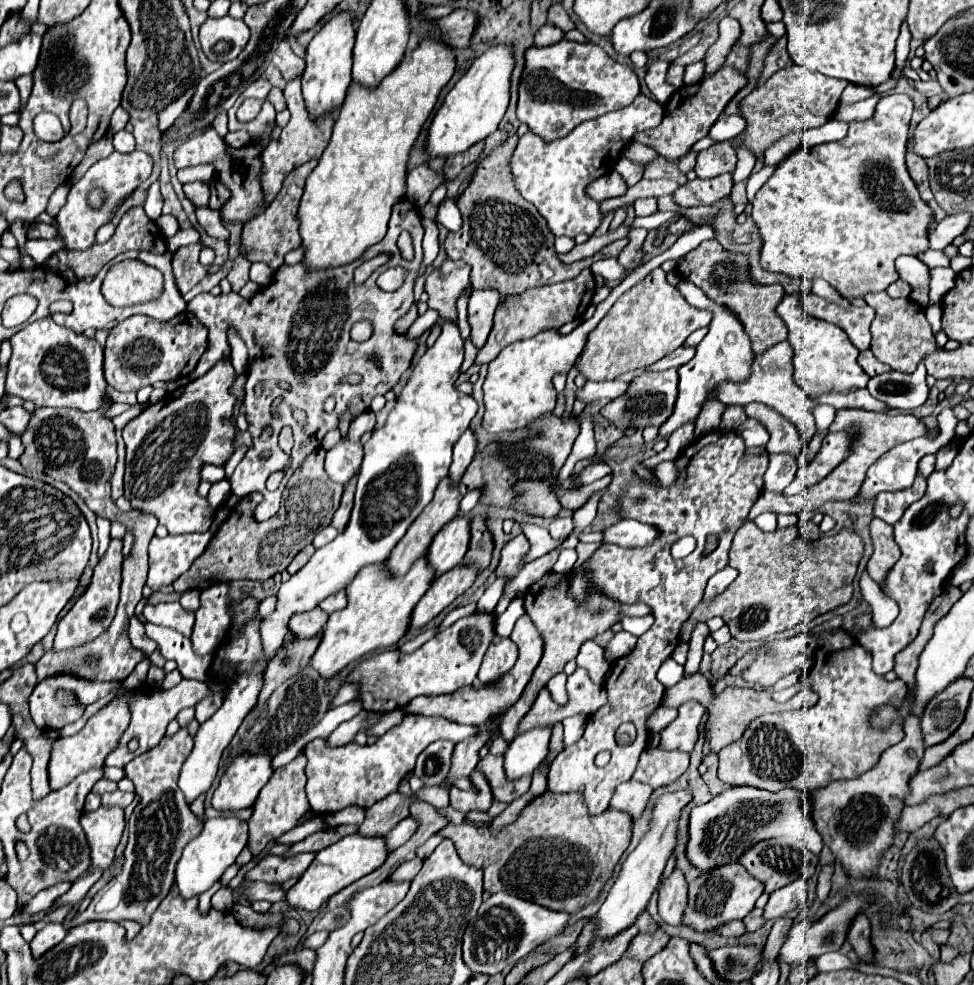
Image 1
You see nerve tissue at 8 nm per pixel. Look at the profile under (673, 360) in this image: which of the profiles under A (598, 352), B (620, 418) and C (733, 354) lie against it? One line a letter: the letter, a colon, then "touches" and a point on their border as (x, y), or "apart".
A: touches (663, 356)
B: touches (662, 370)
C: touches (689, 360)

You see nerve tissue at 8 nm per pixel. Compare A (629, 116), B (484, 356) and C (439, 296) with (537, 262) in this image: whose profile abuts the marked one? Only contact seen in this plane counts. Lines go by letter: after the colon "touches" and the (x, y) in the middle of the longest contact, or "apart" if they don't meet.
A: touches (524, 197)
B: touches (539, 286)
C: touches (468, 264)

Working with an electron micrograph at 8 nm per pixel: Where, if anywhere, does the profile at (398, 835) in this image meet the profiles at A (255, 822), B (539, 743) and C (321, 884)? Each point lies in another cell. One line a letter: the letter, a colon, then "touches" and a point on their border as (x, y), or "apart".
A: apart
B: apart
C: touches (385, 845)

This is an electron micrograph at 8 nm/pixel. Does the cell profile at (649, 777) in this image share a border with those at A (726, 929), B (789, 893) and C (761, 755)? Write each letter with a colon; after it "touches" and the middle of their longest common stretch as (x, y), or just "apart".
A: apart
B: apart
C: apart

